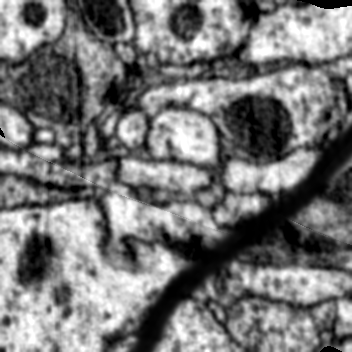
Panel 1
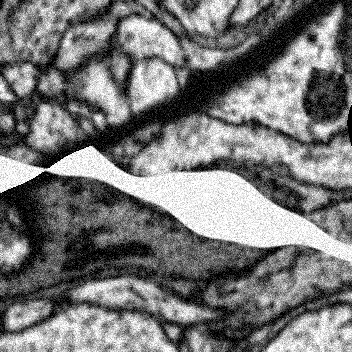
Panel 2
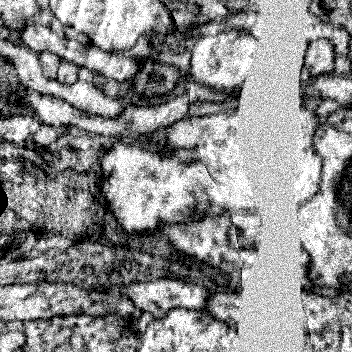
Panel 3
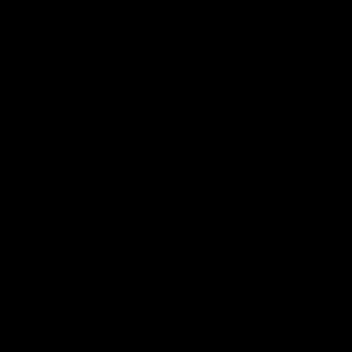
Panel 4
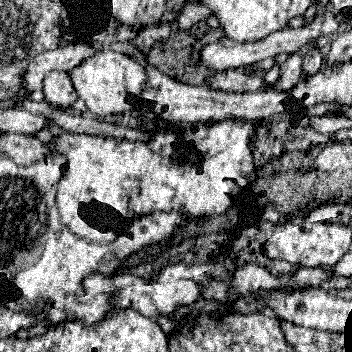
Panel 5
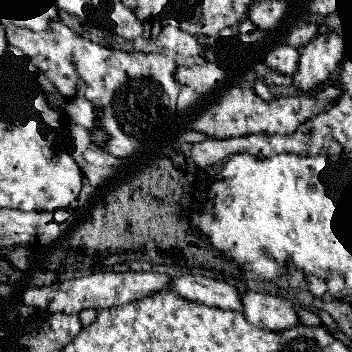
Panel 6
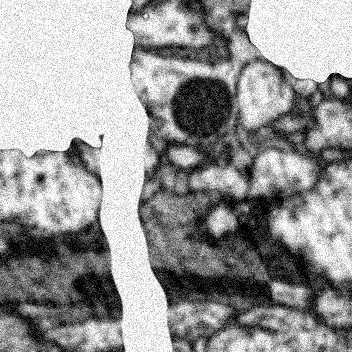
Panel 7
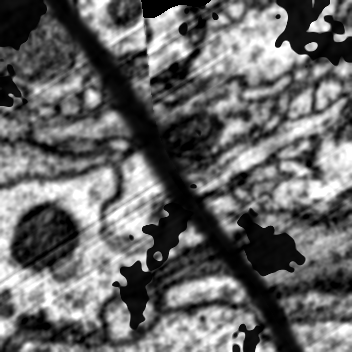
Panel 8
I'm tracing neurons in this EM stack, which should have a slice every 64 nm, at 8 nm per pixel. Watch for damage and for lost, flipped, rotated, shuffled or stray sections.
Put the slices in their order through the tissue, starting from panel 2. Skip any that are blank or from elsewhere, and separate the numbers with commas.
2, 6, 7, 1, 8, 3, 5

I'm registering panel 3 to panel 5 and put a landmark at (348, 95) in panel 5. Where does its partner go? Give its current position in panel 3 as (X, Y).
(7, 110)

